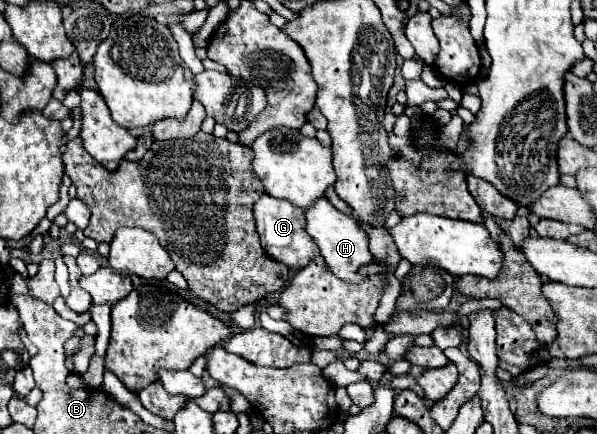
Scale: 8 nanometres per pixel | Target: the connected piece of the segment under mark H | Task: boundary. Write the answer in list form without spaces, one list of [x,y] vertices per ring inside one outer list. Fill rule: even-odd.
[[[319,199],[311,209],[305,211],[305,217],[307,217],[307,233],[319,245],[319,251],[327,267],[333,271],[333,275],[349,283],[361,283],[363,275],[359,275],[359,269],[373,261],[367,231],[361,229],[353,217],[347,217],[345,213],[337,211],[327,199]]]

